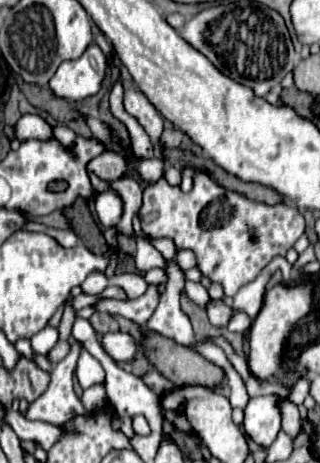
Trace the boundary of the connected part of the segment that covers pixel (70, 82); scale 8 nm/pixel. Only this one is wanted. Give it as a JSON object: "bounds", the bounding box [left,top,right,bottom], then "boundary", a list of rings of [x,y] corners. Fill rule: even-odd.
{"bounds":[50,43,106,99],"boundary":[[[92,43],[80,59],[64,61],[54,77],[50,79],[50,89],[64,99],[84,99],[96,95],[104,79],[106,57],[96,43]]]}

